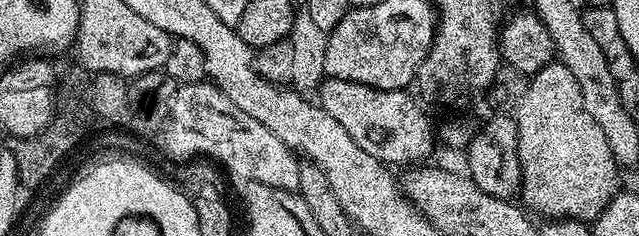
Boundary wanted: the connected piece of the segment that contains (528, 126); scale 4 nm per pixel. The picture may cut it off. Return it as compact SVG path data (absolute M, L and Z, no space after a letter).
M555 61L544 65L544 69L540 69L535 75L529 76L526 92L516 112L516 122L518 156L522 170L521 202L535 216L546 215L542 217L547 220L594 220L608 205L608 201L612 201L612 197L618 194L620 168L612 157L612 149L608 149L604 133L598 128L596 121L592 121L588 109L584 109L584 96L580 93L580 84L576 82L576 77L572 77L572 69L568 69L568 65Z

